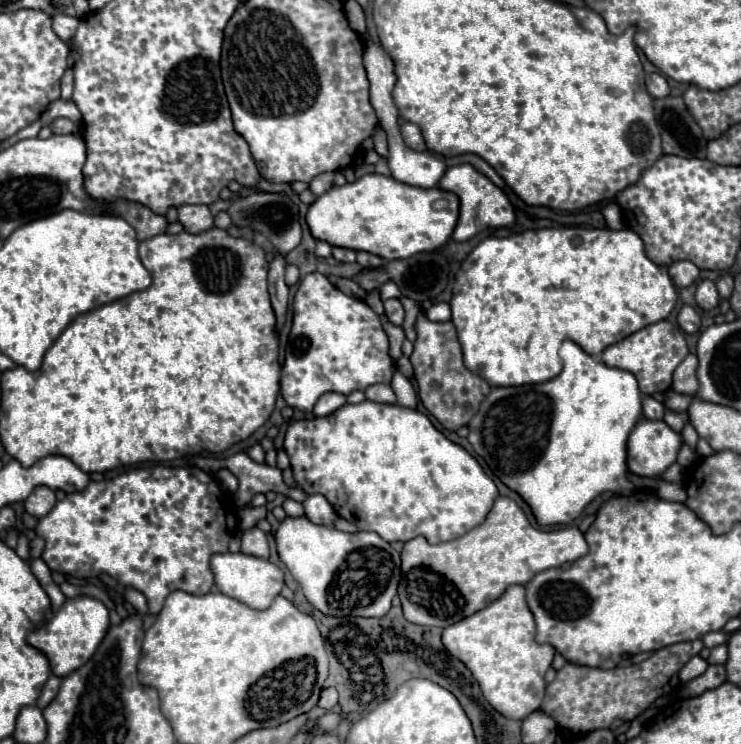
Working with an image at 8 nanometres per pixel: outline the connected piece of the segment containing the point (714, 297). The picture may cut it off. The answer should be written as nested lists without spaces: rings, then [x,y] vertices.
[[[702,280],[698,284],[698,290],[696,290],[696,304],[702,308],[702,310],[712,310],[718,306],[718,290],[716,290],[716,284],[712,280]]]

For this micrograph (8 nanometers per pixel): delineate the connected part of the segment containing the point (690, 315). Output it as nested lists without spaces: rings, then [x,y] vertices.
[[[682,306],[680,314],[678,314],[678,326],[686,332],[686,334],[694,334],[700,328],[700,316],[696,314],[696,310],[692,306]]]

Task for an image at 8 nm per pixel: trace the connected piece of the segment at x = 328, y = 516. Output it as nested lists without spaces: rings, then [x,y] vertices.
[[[310,494],[306,496],[306,500],[302,502],[306,518],[314,524],[324,524],[324,526],[332,526],[336,520],[336,512],[330,506],[330,502],[322,496],[322,494]]]

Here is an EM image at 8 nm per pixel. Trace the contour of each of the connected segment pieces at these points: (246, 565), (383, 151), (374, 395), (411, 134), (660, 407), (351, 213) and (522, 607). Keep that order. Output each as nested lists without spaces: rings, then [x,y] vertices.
[[[242,552],[214,554],[210,558],[210,570],[212,570],[214,582],[222,594],[228,594],[230,598],[236,598],[238,602],[244,602],[246,606],[252,606],[254,610],[266,610],[284,586],[284,574],[278,566],[274,566],[268,560],[248,556]]]
[[[378,124],[378,128],[376,128],[376,132],[374,132],[374,136],[372,136],[372,140],[374,140],[374,150],[380,154],[380,156],[386,156],[388,154],[388,144],[386,144],[386,132],[382,130],[382,126]]]
[[[374,384],[374,386],[366,388],[364,394],[372,402],[380,402],[380,404],[394,404],[396,402],[396,396],[394,396],[392,388],[386,386],[386,384]]]
[[[404,122],[404,124],[400,126],[400,132],[402,132],[402,138],[404,138],[404,142],[406,142],[406,146],[408,146],[408,148],[418,150],[418,152],[426,150],[424,138],[422,138],[420,128],[418,128],[416,124],[412,124],[412,122]]]
[[[652,396],[642,398],[642,408],[644,408],[644,416],[650,420],[662,420],[662,416],[666,412],[666,406]]]
[[[366,174],[352,184],[334,186],[322,194],[310,206],[306,222],[318,240],[350,250],[364,250],[390,262],[442,248],[454,232],[458,212],[458,196],[448,190],[438,186],[418,188],[390,176]]]
[[[510,586],[502,598],[484,610],[444,628],[442,642],[454,658],[460,658],[472,670],[492,708],[506,718],[522,720],[540,706],[546,688],[544,674],[556,656],[556,648],[538,644],[534,634],[536,624],[524,598],[524,586]]]

